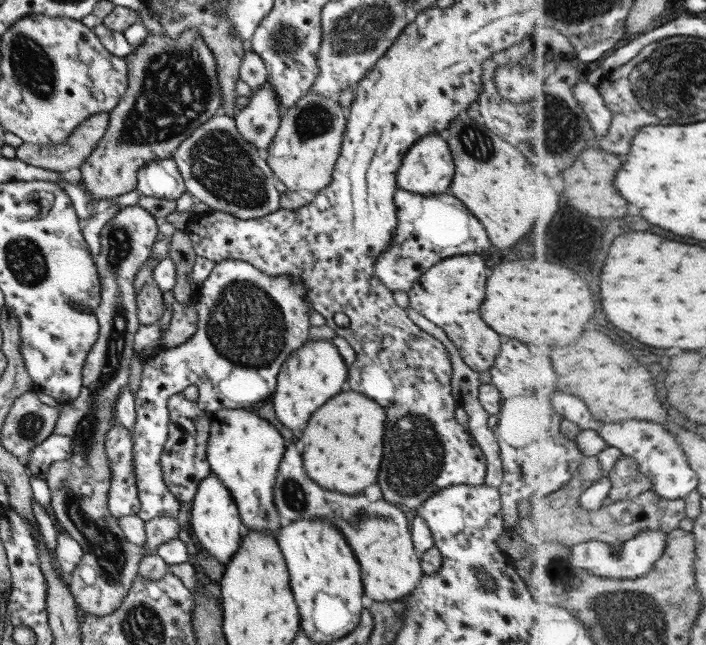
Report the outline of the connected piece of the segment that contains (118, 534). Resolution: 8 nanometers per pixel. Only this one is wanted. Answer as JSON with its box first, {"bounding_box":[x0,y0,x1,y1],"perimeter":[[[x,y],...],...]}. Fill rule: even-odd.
{"bounding_box":[44,205,157,616],"perimeter":[[[139,205],[120,208],[100,230],[99,254],[95,257],[94,263],[100,283],[99,306],[95,309],[95,317],[98,324],[98,337],[94,346],[87,353],[81,369],[81,391],[69,403],[63,403],[58,409],[52,432],[68,436],[72,442],[72,455],[64,460],[51,463],[47,467],[44,481],[47,483],[50,492],[50,511],[61,529],[67,532],[82,550],[82,559],[69,576],[68,589],[70,590],[76,606],[81,608],[85,614],[94,616],[105,616],[111,614],[121,604],[123,597],[130,589],[132,580],[138,572],[138,564],[141,557],[148,554],[148,550],[141,545],[131,544],[118,526],[118,520],[113,519],[107,510],[107,491],[110,483],[108,460],[104,453],[105,433],[117,424],[112,418],[113,405],[117,400],[123,386],[127,386],[129,376],[129,358],[134,352],[132,340],[135,331],[140,327],[136,318],[136,296],[133,294],[133,281],[139,267],[145,262],[151,253],[151,246],[155,243],[157,227],[153,216],[139,207]],[[85,566],[93,570],[93,582],[85,582]]]}

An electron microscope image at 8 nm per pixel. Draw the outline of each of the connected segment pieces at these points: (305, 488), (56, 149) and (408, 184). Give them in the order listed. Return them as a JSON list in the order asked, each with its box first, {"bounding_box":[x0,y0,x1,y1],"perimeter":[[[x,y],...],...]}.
[{"bounding_box":[272,444,425,601],"perimeter":[[[293,444],[284,448],[272,493],[275,510],[283,520],[293,522],[307,518],[309,521],[323,516],[329,518],[343,532],[355,560],[361,566],[363,592],[373,601],[401,600],[425,576],[420,567],[419,556],[413,550],[407,518],[403,512],[383,500],[369,502],[363,496],[345,496],[319,488],[303,472],[301,454]]]},{"bounding_box":[15,113,108,172],"perimeter":[[[108,113],[92,114],[59,144],[21,143],[15,149],[15,157],[29,166],[65,172],[77,168],[96,147],[106,133]]]},{"bounding_box":[396,134,453,195],"perimeter":[[[443,134],[418,138],[406,151],[396,172],[396,185],[407,192],[420,195],[443,194],[451,184],[453,162]]]}]

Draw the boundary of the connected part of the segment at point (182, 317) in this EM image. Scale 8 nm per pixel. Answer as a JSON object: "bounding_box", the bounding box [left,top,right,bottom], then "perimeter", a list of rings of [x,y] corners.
{"bounding_box":[160,291,199,349],"perimeter":[[[171,291],[162,293],[164,303],[171,306],[172,314],[169,324],[163,335],[160,336],[160,346],[165,349],[183,344],[196,331],[199,320],[194,297],[185,305],[178,304],[173,300]]]}

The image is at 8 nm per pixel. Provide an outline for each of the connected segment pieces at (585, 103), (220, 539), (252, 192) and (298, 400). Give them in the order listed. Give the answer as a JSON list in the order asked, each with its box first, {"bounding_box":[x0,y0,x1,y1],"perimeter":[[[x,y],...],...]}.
[{"bounding_box":[574,81,614,136],"perimeter":[[[585,81],[577,83],[574,95],[588,114],[596,136],[607,136],[611,130],[614,112],[607,106],[600,91]]]},{"bounding_box":[189,474,242,566],"perimeter":[[[209,474],[198,482],[189,512],[191,518],[189,526],[198,540],[199,548],[207,551],[225,566],[231,555],[239,548],[242,537],[239,534],[239,526],[241,526],[239,513],[231,493],[215,475]]]},{"bounding_box":[172,115,279,220],"perimeter":[[[213,115],[198,126],[185,140],[182,140],[172,154],[177,170],[180,172],[186,192],[193,200],[204,202],[212,211],[231,213],[241,220],[259,218],[279,210],[279,193],[275,189],[273,173],[267,166],[266,155],[251,146],[237,132],[231,116]]]},{"bounding_box":[271,338,348,428],"perimeter":[[[308,338],[303,346],[290,352],[281,363],[276,377],[275,391],[271,397],[274,414],[285,428],[299,428],[307,422],[311,412],[327,402],[331,396],[341,392],[341,386],[347,379],[348,368],[339,356],[334,344],[328,339]]]}]

